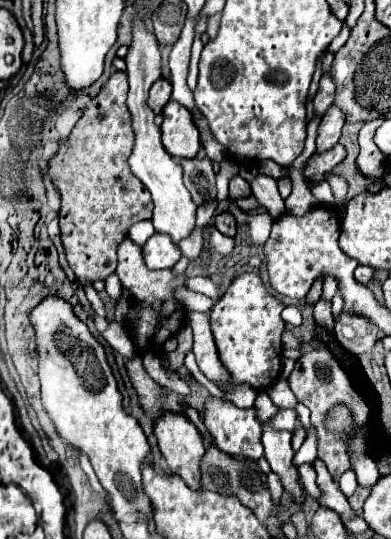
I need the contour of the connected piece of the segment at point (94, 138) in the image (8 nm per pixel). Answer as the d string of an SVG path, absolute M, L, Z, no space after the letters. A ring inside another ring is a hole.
M116 71L48 161L46 175L60 193L60 231L66 259L82 287L114 273L116 249L128 229L138 221L152 219L150 193L128 169L134 133L126 93L128 77Z

